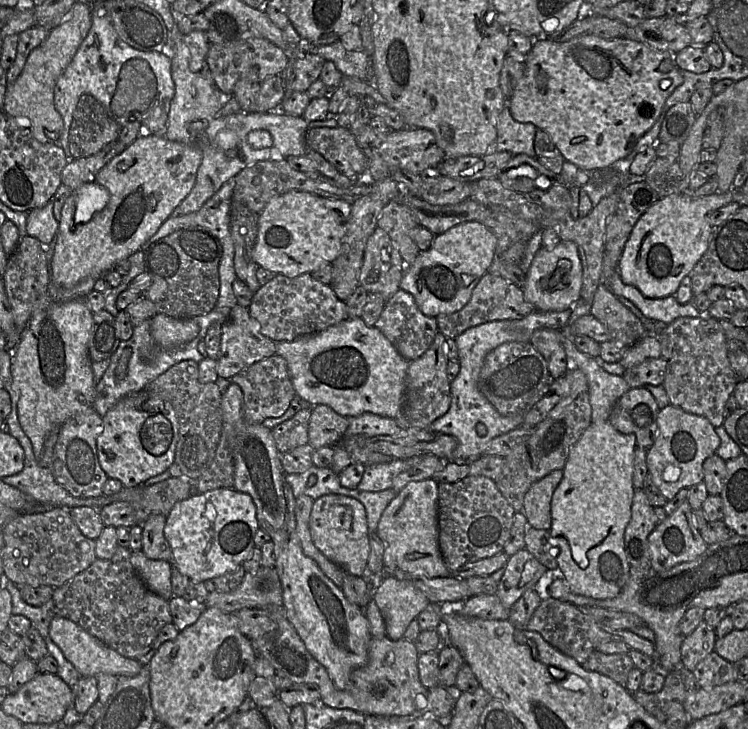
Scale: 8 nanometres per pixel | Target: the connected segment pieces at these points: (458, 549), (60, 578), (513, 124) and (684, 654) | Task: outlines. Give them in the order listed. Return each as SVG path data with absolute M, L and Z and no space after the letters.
M470 476L454 483L438 483L439 548L446 567L454 571L469 562L493 557L504 550L514 521L515 510L501 494L494 480Z
M53 507L46 512L20 514L3 529L2 561L5 578L33 587L61 587L95 560L95 540L85 537L74 523L70 509Z
M505 107L497 119L497 139L493 150L536 157L534 140L537 130L532 123L514 120L509 108Z
M704 620L688 636L681 646L681 665L692 671L699 662L714 651L717 640L716 632Z

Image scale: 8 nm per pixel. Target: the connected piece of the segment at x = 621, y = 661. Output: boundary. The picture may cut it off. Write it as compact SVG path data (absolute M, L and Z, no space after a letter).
M595 650L582 666L587 671L596 671L608 676L626 688L628 675L634 668L634 663L629 653L604 654Z

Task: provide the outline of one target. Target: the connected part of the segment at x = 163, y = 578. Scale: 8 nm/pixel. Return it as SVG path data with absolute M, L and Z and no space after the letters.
M131 553L130 562L146 587L153 593L169 601L173 597L171 588L172 563L166 560L153 560L143 553Z

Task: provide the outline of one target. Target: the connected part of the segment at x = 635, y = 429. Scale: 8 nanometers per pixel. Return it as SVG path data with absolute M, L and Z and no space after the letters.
M630 388L615 403L608 421L620 433L634 434L637 446L648 450L657 437L659 410L646 388Z

